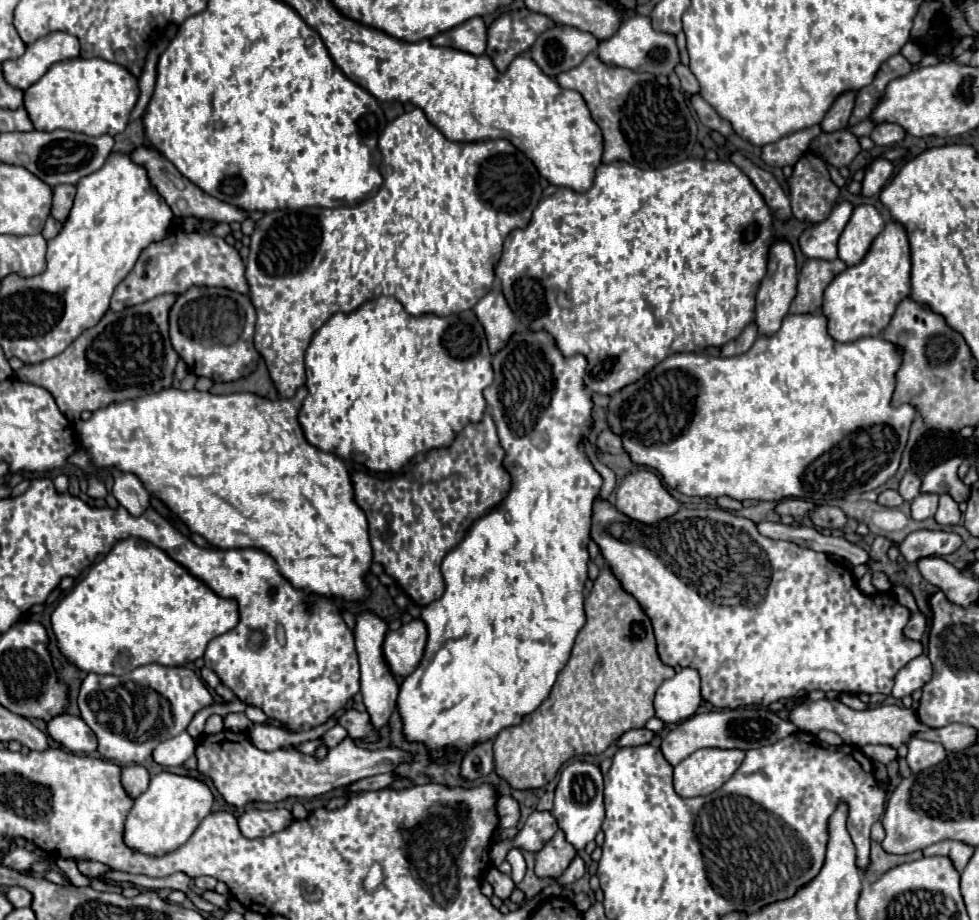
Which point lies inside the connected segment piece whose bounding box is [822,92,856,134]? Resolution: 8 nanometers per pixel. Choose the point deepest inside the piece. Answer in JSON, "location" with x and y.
{"location":[837,118]}

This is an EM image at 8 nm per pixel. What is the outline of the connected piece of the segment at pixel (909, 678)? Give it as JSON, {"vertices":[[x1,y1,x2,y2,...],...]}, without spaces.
{"vertices":[[922,654,916,660,908,662,898,674,896,674,896,684,892,690,894,698,904,698,912,694,914,690,920,690,928,680,932,678,932,664,930,660]]}

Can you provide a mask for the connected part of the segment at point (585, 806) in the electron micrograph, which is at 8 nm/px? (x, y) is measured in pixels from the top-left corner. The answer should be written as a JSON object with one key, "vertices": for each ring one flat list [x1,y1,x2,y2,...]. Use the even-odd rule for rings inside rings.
{"vertices":[[574,762,562,770,560,782,556,786,552,816,556,818,560,830,566,834,566,840,576,850,584,850,586,844,596,838,604,820,604,784,598,766,590,762]]}

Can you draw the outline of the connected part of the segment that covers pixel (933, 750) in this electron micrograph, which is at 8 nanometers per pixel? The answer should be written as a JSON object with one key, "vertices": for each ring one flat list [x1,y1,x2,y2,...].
{"vertices":[[912,738,908,744,908,766,912,768,912,772,922,772,938,762,942,762,946,758,946,750,940,742,932,742,932,740,920,740,920,738]]}

